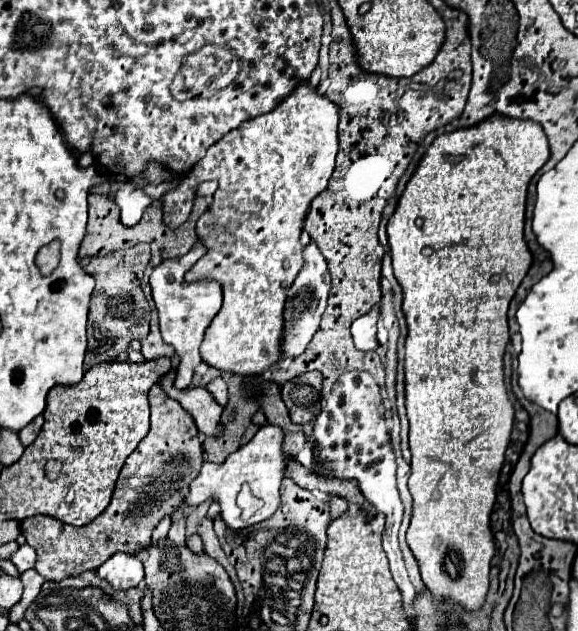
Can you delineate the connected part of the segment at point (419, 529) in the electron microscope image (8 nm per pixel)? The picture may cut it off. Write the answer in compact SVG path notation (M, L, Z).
M492 114L490 118L478 122L472 128L460 128L454 132L446 132L436 136L436 140L430 144L426 154L422 156L414 176L406 184L398 206L394 214L388 220L388 240L390 240L390 252L392 252L392 266L398 282L404 290L404 314L408 322L408 338L406 338L406 408L408 408L408 420L410 420L410 452L412 452L412 474L408 480L408 488L414 498L414 512L412 522L406 532L406 542L418 560L418 568L422 574L422 580L426 588L430 590L432 598L436 600L450 600L460 604L464 610L476 612L484 606L488 586L490 586L490 562L496 552L494 548L494 536L490 532L490 514L492 506L496 502L496 484L498 476L504 464L506 448L510 444L510 434L514 426L514 406L508 398L506 384L504 384L504 350L510 342L508 332L508 304L514 298L520 282L530 270L532 254L528 250L528 244L524 240L524 210L526 210L526 192L532 176L546 164L550 152L548 152L548 140L542 130L542 126L534 120L516 120Z

